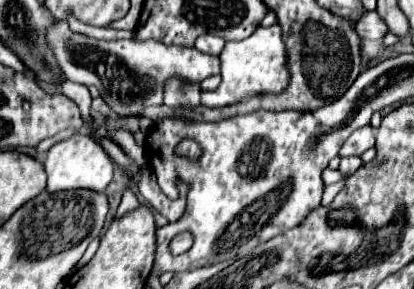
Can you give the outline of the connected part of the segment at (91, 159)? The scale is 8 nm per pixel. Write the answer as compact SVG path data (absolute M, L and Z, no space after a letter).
M75 133L69 139L63 139L55 143L45 159L45 171L47 171L47 191L65 191L65 189L93 189L93 191L105 191L105 187L113 179L113 161L107 157L107 151L99 145L99 141L91 135Z

